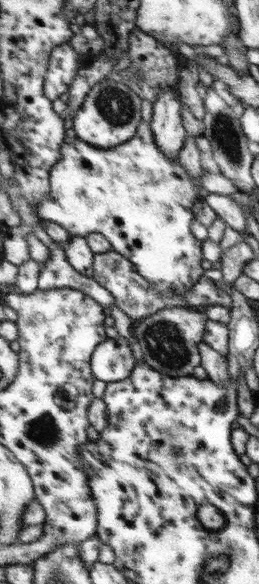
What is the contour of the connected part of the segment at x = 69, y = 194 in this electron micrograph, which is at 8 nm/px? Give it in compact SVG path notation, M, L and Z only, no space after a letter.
M151 122L140 123L136 136L127 143L114 148L96 148L80 138L62 147L63 159L51 170L51 192L40 206L40 218L54 221L64 226L72 236L87 237L93 232L101 232L118 253L124 254L139 272L164 296L177 296L192 290L203 278L207 265L202 252L202 241L192 232L194 222L194 198L198 196L196 187L202 192L218 193L226 196L237 191L235 181L221 171L218 174L203 172L201 178L191 176L178 160L171 160L155 140Z

